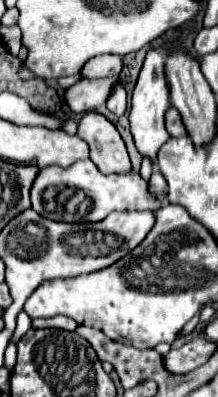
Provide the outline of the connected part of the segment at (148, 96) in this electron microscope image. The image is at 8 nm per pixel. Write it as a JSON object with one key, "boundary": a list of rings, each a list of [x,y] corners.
{"boundary":[[[169,46],[163,48],[151,48],[145,56],[139,80],[133,90],[133,100],[131,100],[131,112],[129,112],[129,122],[131,122],[131,134],[135,138],[137,150],[143,156],[149,156],[155,160],[157,150],[169,140],[169,134],[165,130],[165,112],[171,108],[169,100],[169,86],[165,78],[165,58],[167,58]]]}

